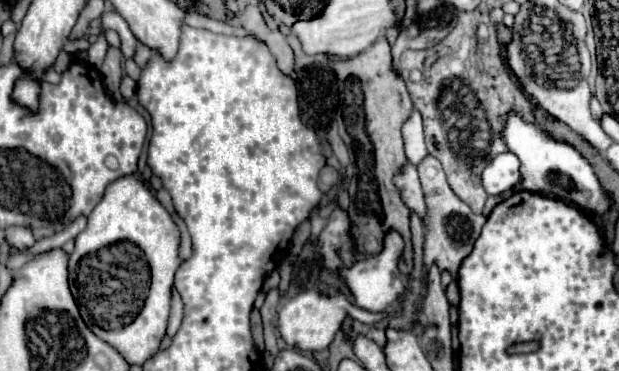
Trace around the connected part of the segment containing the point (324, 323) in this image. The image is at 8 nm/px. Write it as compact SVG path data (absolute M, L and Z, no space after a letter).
M310 289L310 291L298 293L296 297L292 297L280 309L280 313L278 313L278 329L280 329L282 339L290 347L296 347L300 351L324 351L332 343L332 339L334 339L336 331L340 329L340 325L342 325L342 321L344 321L346 315L354 317L356 321L368 323L368 325L376 325L382 319L390 317L390 313L386 313L386 311L382 311L382 313L370 313L370 311L364 311L364 309L352 305L342 293L324 295L324 293L316 291L316 289Z

